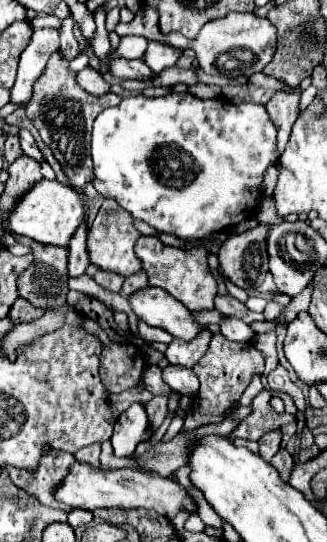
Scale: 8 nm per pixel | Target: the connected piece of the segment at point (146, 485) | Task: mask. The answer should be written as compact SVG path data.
M75 463L73 473L69 473L69 481L57 489L57 501L69 505L93 511L97 507L119 507L119 509L153 509L163 517L173 519L179 511L197 513L197 503L189 495L185 487L175 483L173 479L157 477L155 473L145 473L137 469L115 469L115 471L101 471L101 469L89 469L87 465Z

